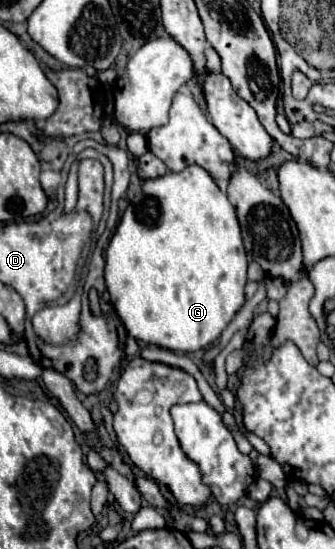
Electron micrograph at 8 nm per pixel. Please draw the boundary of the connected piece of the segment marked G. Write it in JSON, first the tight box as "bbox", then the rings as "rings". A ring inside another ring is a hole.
{"bbox":[105,164,247,352],"rings":[[[193,164],[193,166],[185,168],[183,172],[177,172],[177,174],[169,172],[161,178],[143,182],[143,202],[141,202],[141,206],[139,204],[129,204],[129,208],[125,210],[109,246],[107,246],[107,252],[105,252],[105,282],[107,282],[107,290],[111,294],[111,302],[117,310],[117,314],[119,314],[119,318],[123,320],[129,336],[133,336],[135,340],[141,340],[141,342],[147,342],[147,344],[157,344],[159,348],[173,350],[173,352],[197,352],[197,350],[203,350],[203,348],[211,346],[221,336],[221,332],[229,326],[233,316],[245,304],[247,252],[243,250],[243,238],[241,238],[241,228],[239,228],[239,222],[237,222],[235,208],[231,206],[227,196],[219,190],[219,186],[215,184],[215,180],[209,176],[207,170]]]}

